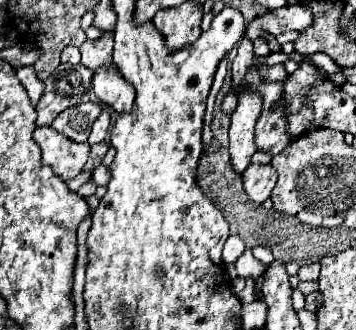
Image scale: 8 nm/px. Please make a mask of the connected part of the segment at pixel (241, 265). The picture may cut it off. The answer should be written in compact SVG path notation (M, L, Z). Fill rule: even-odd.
M246 248L244 254L236 260L234 268L236 268L238 278L242 278L242 280L252 278L254 282L258 282L258 278L266 272L266 266L252 256L252 248Z

